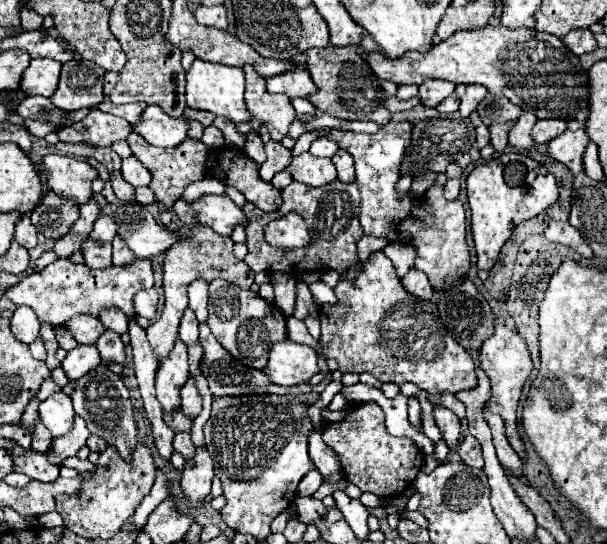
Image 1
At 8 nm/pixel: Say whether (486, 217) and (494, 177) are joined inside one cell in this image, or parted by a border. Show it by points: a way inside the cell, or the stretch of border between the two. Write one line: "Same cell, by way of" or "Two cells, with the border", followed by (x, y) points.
Same cell, by way of (503, 198)

